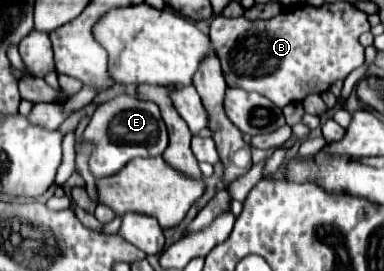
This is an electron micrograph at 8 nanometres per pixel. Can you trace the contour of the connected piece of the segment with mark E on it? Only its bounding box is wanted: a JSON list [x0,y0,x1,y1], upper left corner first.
[84,94,168,178]

